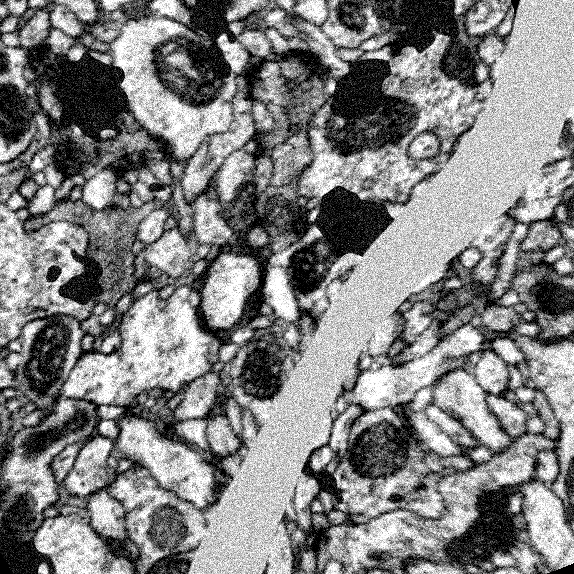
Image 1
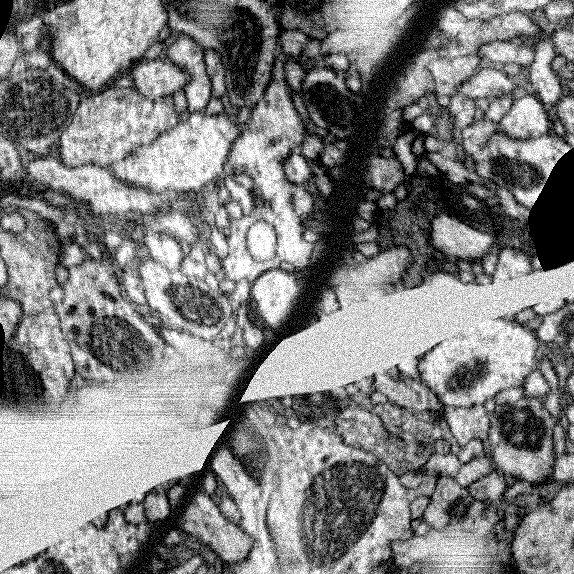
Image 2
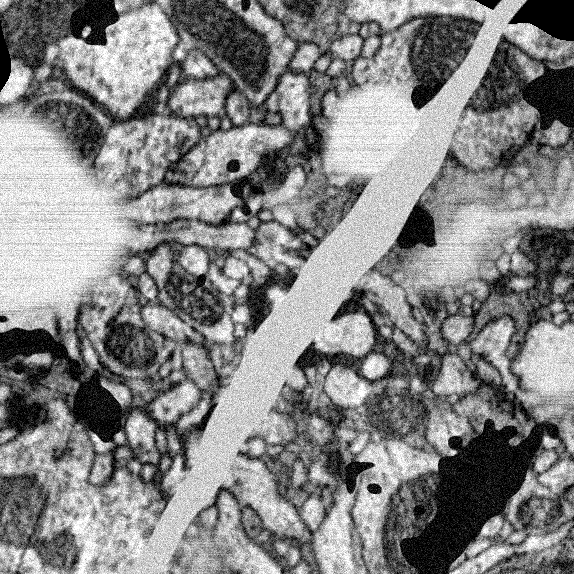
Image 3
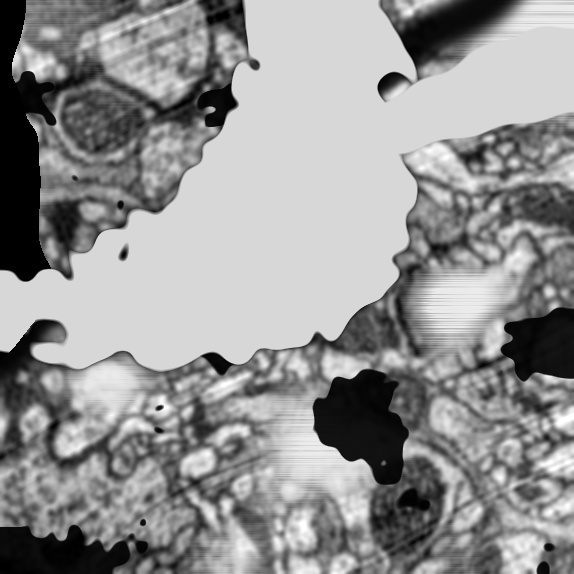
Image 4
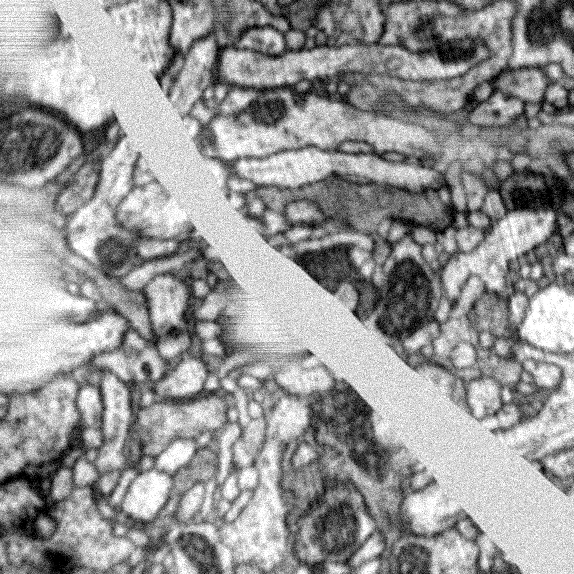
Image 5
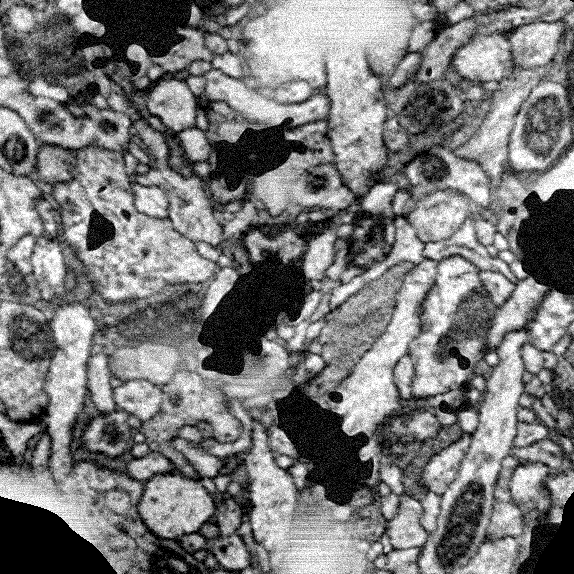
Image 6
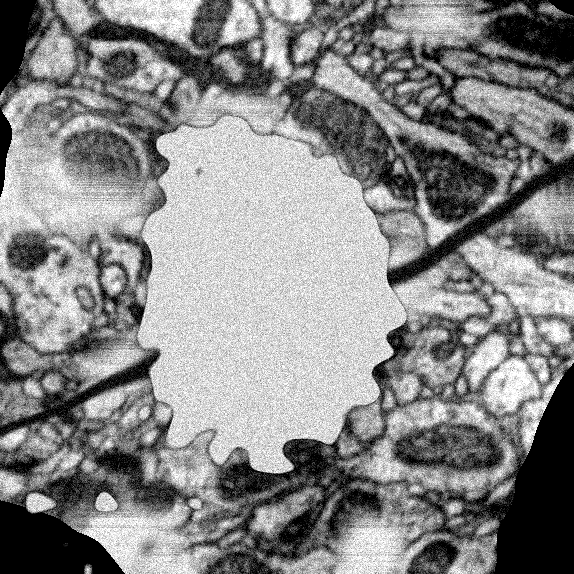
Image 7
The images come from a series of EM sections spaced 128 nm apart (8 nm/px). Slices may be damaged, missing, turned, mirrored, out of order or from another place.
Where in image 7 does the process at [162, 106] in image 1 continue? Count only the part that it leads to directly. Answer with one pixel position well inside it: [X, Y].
[514, 382]

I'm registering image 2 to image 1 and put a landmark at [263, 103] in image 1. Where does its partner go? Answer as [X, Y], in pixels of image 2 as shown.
[415, 428]

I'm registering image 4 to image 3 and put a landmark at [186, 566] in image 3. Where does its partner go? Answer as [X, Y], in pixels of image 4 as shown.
[176, 533]

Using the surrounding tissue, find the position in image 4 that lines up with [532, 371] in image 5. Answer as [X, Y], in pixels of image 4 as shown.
[555, 412]

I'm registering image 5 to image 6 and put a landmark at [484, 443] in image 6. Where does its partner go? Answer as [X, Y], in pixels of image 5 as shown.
[385, 62]

